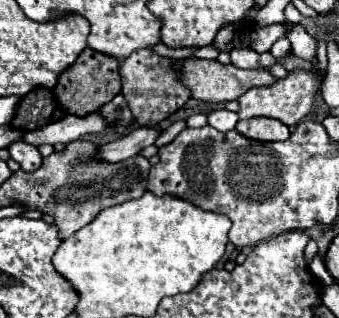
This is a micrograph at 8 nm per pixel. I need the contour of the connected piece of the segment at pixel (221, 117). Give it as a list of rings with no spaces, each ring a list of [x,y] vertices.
[[[214,110],[214,112],[210,112],[210,114],[208,114],[208,124],[210,124],[210,126],[214,126],[216,130],[220,130],[220,132],[230,132],[230,130],[234,130],[236,122],[238,122],[236,112],[228,112],[228,110]]]

